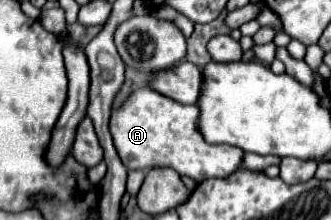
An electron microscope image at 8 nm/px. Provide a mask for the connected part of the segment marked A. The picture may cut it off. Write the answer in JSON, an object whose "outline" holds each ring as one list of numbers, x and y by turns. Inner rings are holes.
{"outline":[[137,88,117,110,111,112,109,130,127,170,173,168,179,176,189,176,195,182,233,174,241,166,243,152,225,144,207,144,203,136,195,132,195,120,197,106,179,104,151,88]]}

